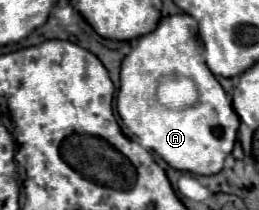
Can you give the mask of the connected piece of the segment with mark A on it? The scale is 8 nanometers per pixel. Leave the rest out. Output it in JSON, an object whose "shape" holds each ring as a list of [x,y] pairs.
{"shape":[[[164,16],[156,30],[140,36],[134,42],[132,52],[122,60],[116,110],[126,134],[144,148],[156,152],[168,166],[182,172],[210,176],[222,170],[226,156],[232,152],[240,120],[232,108],[231,95],[226,93],[216,76],[210,72],[202,52],[204,48],[198,36],[198,22],[192,16]]]}

